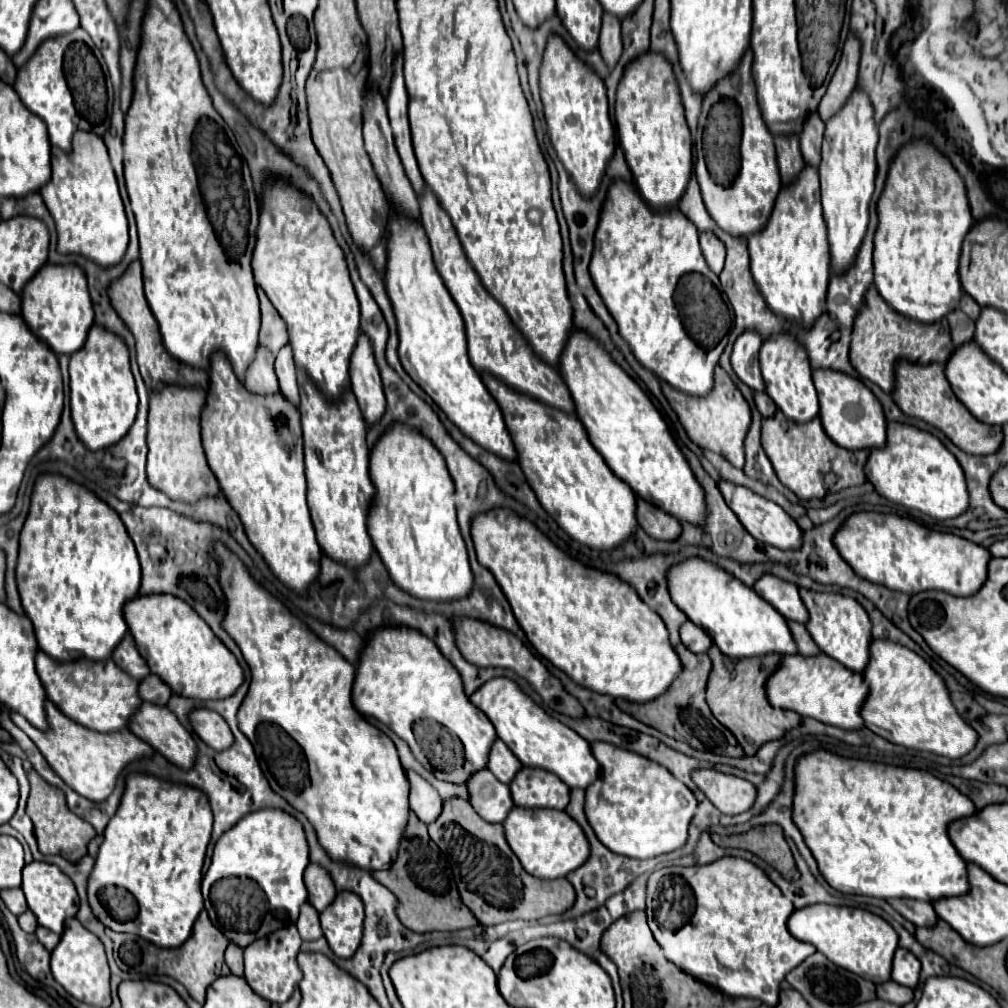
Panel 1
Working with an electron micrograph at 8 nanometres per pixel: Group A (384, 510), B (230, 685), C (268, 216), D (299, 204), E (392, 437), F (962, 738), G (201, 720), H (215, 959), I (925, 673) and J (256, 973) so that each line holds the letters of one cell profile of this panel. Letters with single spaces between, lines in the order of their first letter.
A E
B
C D
F I
G
H
J

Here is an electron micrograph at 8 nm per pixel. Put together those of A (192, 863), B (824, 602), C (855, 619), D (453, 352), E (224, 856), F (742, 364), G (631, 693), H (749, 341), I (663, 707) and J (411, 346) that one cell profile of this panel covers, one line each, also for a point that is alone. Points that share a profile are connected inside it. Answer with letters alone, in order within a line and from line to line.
A
B C
D J
E
F H
G
I

